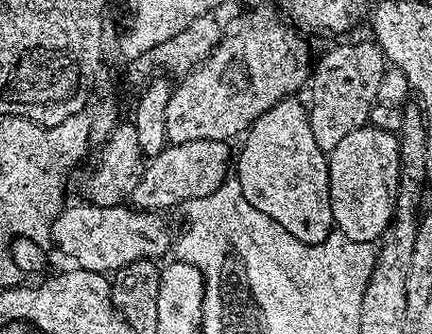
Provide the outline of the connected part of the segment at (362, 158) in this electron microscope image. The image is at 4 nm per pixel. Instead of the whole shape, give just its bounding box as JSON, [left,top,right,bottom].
[328,125,401,242]

